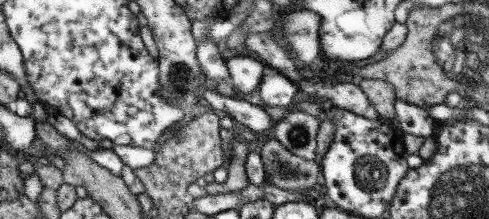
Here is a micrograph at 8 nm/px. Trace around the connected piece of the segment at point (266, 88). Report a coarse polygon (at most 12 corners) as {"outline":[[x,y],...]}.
{"outline":[[267,70],[258,96],[268,107],[294,106],[297,88]]}

